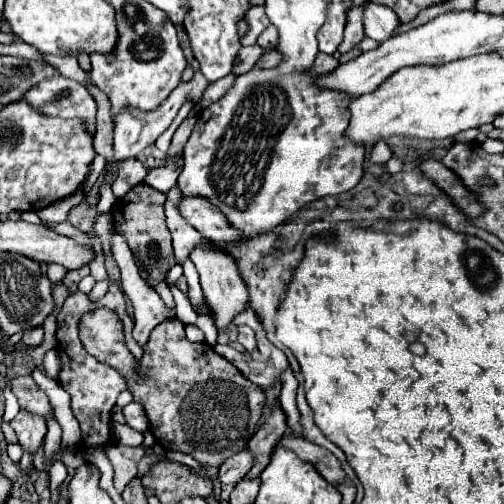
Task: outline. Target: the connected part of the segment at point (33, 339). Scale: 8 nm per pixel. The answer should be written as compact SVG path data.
M35 328L35 330L27 330L21 338L21 344L25 346L41 346L43 344L43 328Z

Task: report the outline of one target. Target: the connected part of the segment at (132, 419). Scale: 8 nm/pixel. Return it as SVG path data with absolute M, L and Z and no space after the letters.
M137 402L127 404L127 406L123 408L123 414L125 414L127 424L129 424L131 428L137 428L137 430L143 430L143 432L149 430L149 420L147 420L145 410L143 410L141 404L137 404Z

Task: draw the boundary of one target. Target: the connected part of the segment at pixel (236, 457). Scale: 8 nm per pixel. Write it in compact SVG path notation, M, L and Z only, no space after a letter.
M241 450L241 454L233 454L233 458L227 458L221 464L217 478L221 484L237 484L251 468L253 468L253 454L249 454L249 450Z

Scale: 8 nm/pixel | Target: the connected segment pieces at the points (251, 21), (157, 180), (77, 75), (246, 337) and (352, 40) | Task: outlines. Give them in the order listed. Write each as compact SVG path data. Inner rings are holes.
M253 6L249 10L249 14L245 14L245 18L247 18L247 24L249 24L249 32L241 38L241 44L243 46L253 46L253 44L257 44L259 34L269 26L269 18L265 16L263 6Z
M177 156L175 162L169 162L169 166L149 170L147 172L147 178L145 178L145 184L151 184L159 192L167 194L173 186L177 186L177 178L181 174L181 162L183 162L183 158Z
M45 56L45 60L47 60L49 64L53 64L53 68L57 68L57 70L59 70L63 76L69 76L71 80L81 82L83 86L87 86L87 76L85 76L85 72L79 68L77 58L71 58L71 56L67 56L67 58Z
M237 326L239 332L239 342L245 346L245 350L253 350L255 348L255 332L249 326Z
M357 6L357 8L351 8L349 10L347 14L343 42L339 44L339 52L341 52L341 54L349 52L353 46L357 46L357 44L359 44L359 42L365 38L365 34L363 34L363 22L361 22L361 14L363 14L361 6Z

